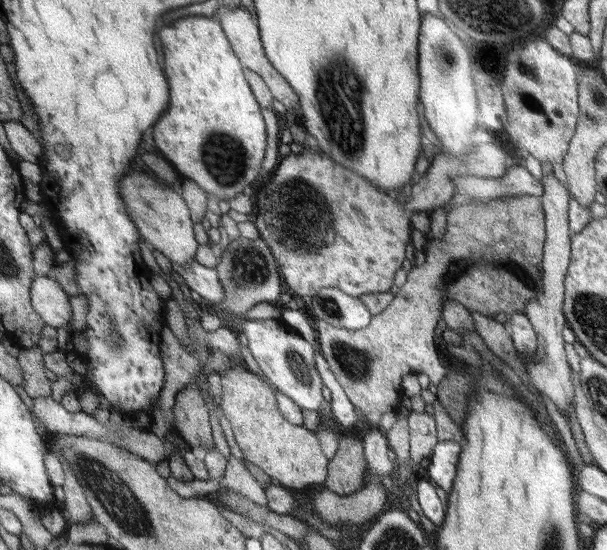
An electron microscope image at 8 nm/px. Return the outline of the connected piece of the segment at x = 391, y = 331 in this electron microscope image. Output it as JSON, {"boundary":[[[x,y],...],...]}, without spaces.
{"boundary":[[[520,195],[518,197],[504,197],[502,199],[490,199],[488,201],[470,200],[468,204],[460,205],[458,207],[452,207],[446,213],[446,232],[440,240],[427,240],[423,254],[425,256],[424,263],[422,265],[413,265],[412,268],[406,273],[406,281],[401,287],[398,287],[398,292],[393,300],[376,316],[371,316],[369,323],[361,329],[347,329],[340,328],[334,325],[329,325],[326,321],[317,320],[316,322],[316,334],[318,334],[317,343],[319,346],[320,354],[324,357],[324,360],[328,363],[329,369],[338,381],[338,384],[342,387],[344,394],[347,396],[349,403],[355,408],[359,408],[366,418],[367,422],[373,427],[378,425],[379,420],[390,410],[396,411],[400,405],[400,398],[402,398],[402,388],[400,388],[400,382],[402,377],[406,374],[416,375],[419,372],[423,372],[428,376],[429,382],[432,382],[437,386],[437,382],[444,376],[444,368],[440,366],[438,362],[438,356],[436,356],[436,344],[434,344],[434,326],[436,321],[442,318],[442,304],[444,300],[448,300],[448,297],[452,297],[452,300],[456,300],[458,304],[462,305],[464,309],[470,310],[471,313],[477,312],[483,316],[498,316],[499,312],[503,312],[506,316],[510,316],[513,313],[524,314],[524,308],[528,301],[534,300],[539,297],[542,292],[542,282],[540,282],[540,272],[538,272],[538,266],[541,266],[540,260],[543,260],[543,246],[544,246],[544,214],[542,202],[539,198],[528,195]]]}

